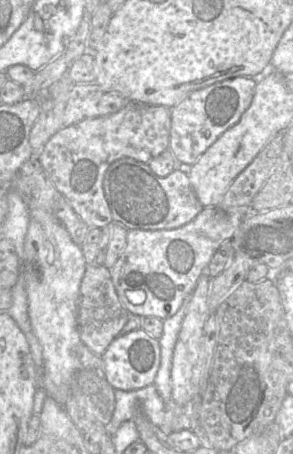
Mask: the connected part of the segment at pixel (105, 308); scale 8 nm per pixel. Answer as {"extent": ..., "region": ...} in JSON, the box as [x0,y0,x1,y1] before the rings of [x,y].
{"extent":[78,264,130,355],"region":[[[89,264],[80,285],[78,331],[81,341],[95,354],[102,355],[120,334],[130,313],[121,304],[112,283],[110,269],[104,265]]]}

